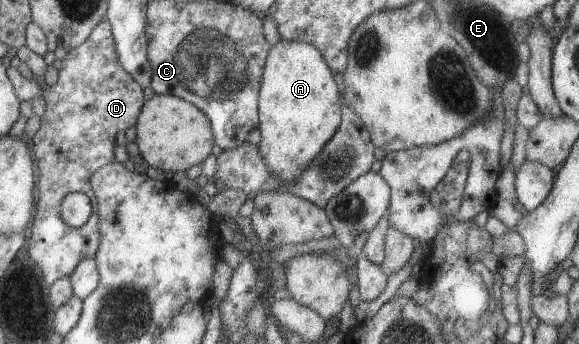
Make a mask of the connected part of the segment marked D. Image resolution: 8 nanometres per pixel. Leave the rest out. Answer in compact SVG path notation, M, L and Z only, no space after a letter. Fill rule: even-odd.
M105 19L97 24L91 36L86 42L77 48L70 48L63 62L63 68L59 70L59 80L55 85L44 84L41 97L47 103L47 111L42 117L41 128L33 136L32 157L39 168L39 198L35 208L35 220L31 226L31 238L29 238L29 255L37 267L41 269L47 284L57 282L59 278L70 277L81 260L93 259L98 252L101 232L99 230L99 216L97 212L97 200L95 192L90 184L90 177L95 170L103 166L113 164L116 161L116 135L119 131L126 131L136 126L139 116L145 105L144 88L125 72L117 58L112 26ZM69 193L83 193L91 200L93 211L89 220L81 228L71 228L61 218L61 205Z

